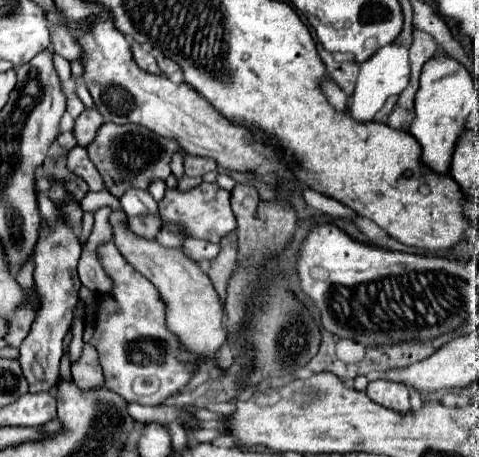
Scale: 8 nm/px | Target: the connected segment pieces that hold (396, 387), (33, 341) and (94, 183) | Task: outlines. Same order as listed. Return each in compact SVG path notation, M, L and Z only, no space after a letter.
M373 380L369 382L365 394L385 406L385 408L391 408L393 412L399 412L399 414L409 414L411 412L411 404L409 404L409 390L405 384L401 382L391 382L391 380Z
M51 178L49 198L55 204L57 220L53 224L47 224L47 220L41 222L39 240L35 246L35 288L41 294L41 308L37 310L35 322L31 324L31 330L27 338L21 344L21 368L29 382L29 392L49 392L57 380L59 380L59 360L63 354L63 338L71 328L73 320L73 308L79 302L79 276L77 276L77 262L81 256L81 242L73 230L73 226L63 218L61 206L73 202L71 192L65 188L65 182Z
M75 146L71 150L71 156L67 158L67 168L73 174L81 176L89 184L89 190L105 190L105 182L97 172L97 168L93 166L93 162L89 160L85 146Z

